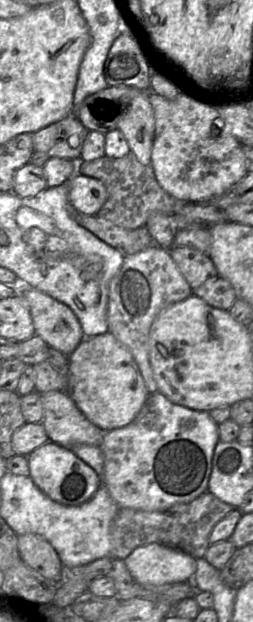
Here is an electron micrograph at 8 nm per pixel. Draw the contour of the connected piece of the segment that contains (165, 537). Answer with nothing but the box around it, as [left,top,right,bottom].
[110,491,234,560]

